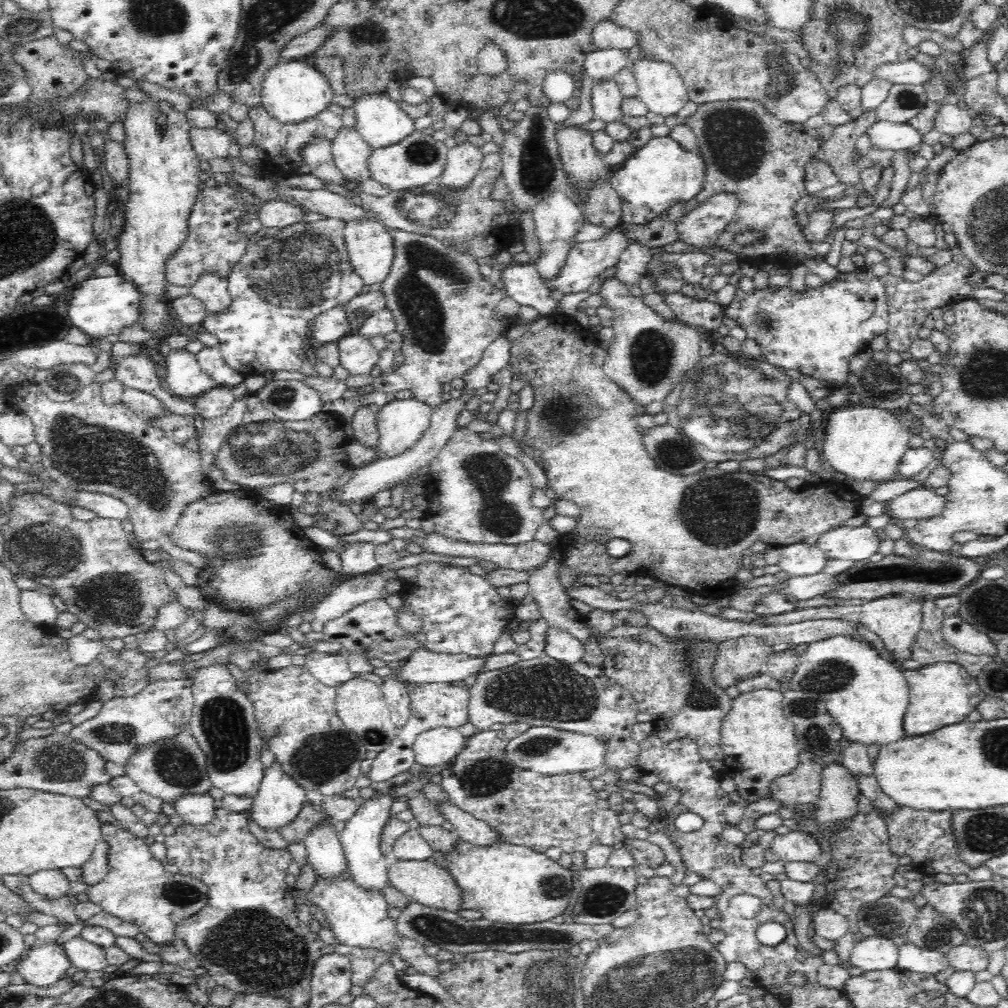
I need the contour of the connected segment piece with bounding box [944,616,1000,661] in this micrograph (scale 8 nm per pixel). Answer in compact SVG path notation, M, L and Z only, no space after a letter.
M948 617L944 622L944 639L953 645L959 652L970 654L978 658L994 660L1000 656L998 648L982 630L965 622L961 617Z

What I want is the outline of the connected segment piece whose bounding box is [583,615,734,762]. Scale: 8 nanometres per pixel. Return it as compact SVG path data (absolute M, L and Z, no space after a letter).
M583 615L589 636L596 637L604 654L605 660L601 668L603 674L612 682L620 684L639 704L640 712L646 712L653 718L656 736L666 744L670 741L687 737L698 745L698 753L703 760L723 760L721 751L721 728L723 720L732 710L734 700L729 698L724 690L713 688L711 669L716 659L718 647L716 644L669 644L655 629L634 628L630 626L614 626L604 633L598 633L588 616Z

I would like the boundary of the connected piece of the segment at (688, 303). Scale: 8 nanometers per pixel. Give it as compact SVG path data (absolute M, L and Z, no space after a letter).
M682 293L667 296L665 301L674 312L676 320L691 327L702 326L711 331L721 325L724 308L717 303L688 297Z

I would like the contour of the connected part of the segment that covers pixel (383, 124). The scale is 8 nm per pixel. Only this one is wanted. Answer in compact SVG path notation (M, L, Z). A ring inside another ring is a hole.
M385 93L366 95L361 99L355 99L350 112L353 127L362 136L362 139L376 151L402 144L416 131L414 121L398 107L397 102L392 101Z

